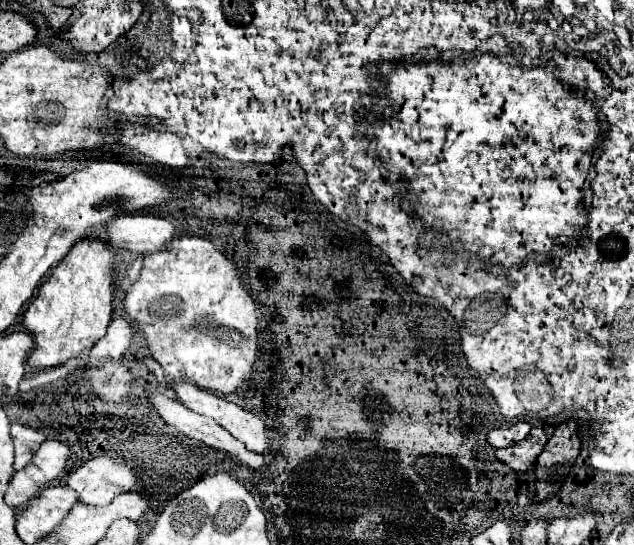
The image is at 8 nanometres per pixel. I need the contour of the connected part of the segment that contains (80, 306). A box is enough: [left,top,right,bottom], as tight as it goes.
[22,240,114,370]

